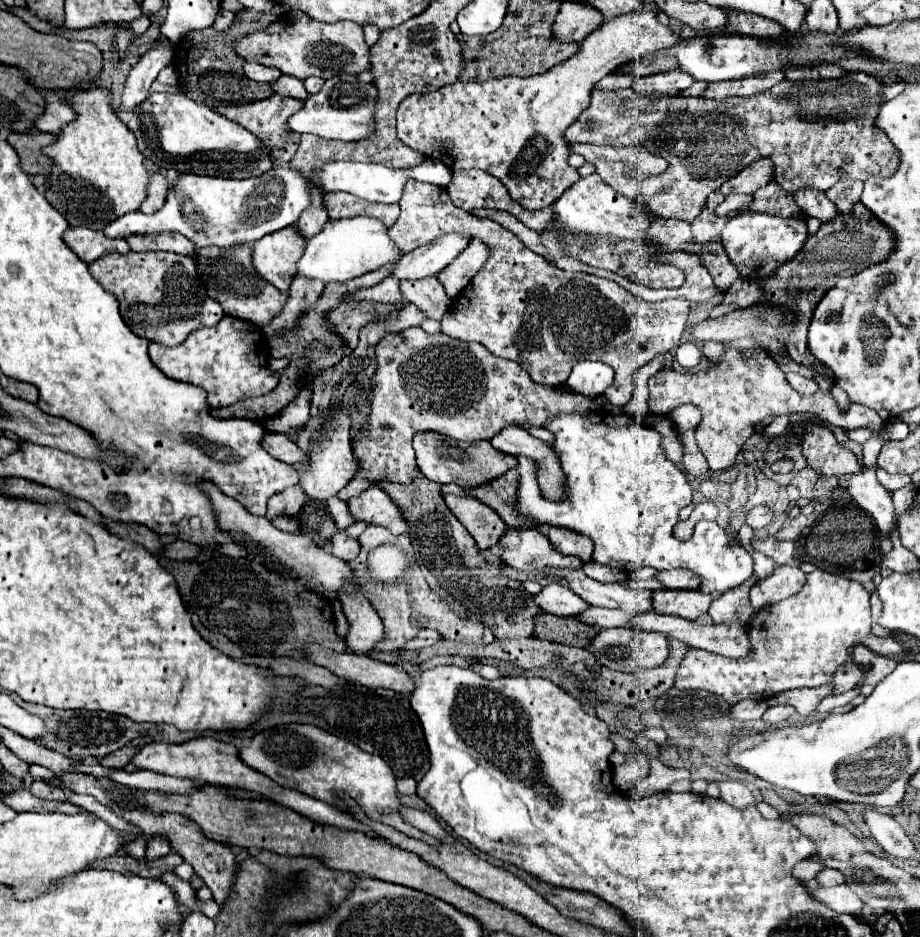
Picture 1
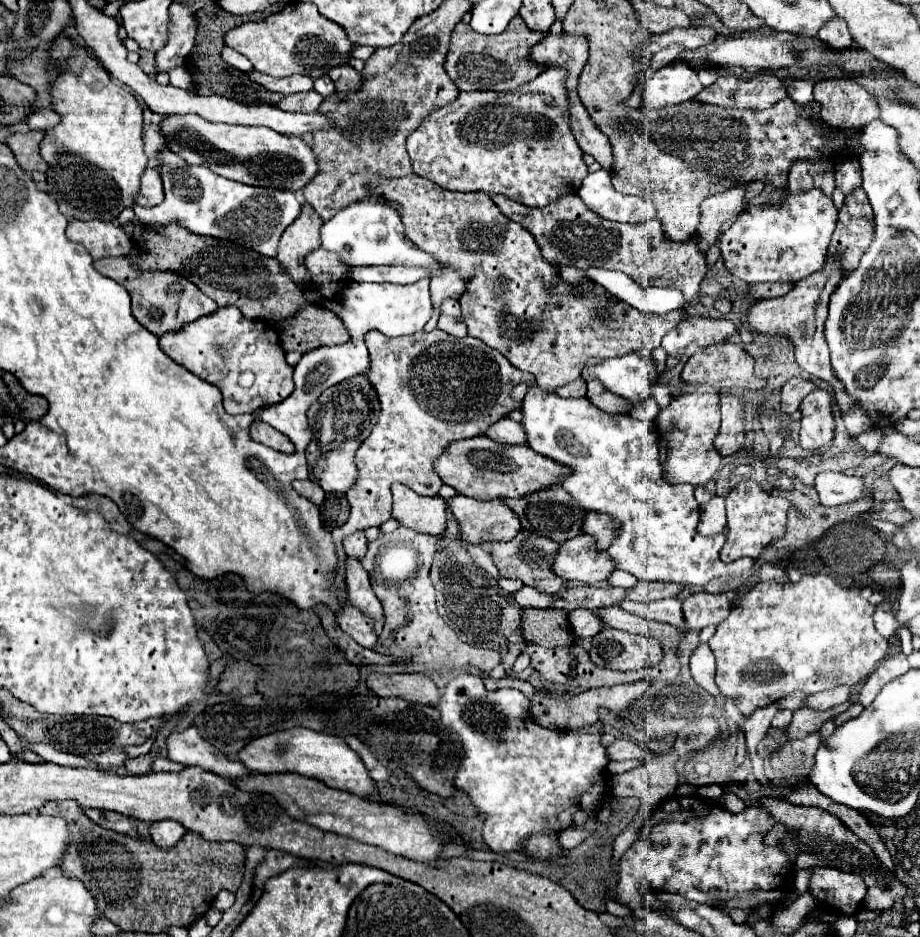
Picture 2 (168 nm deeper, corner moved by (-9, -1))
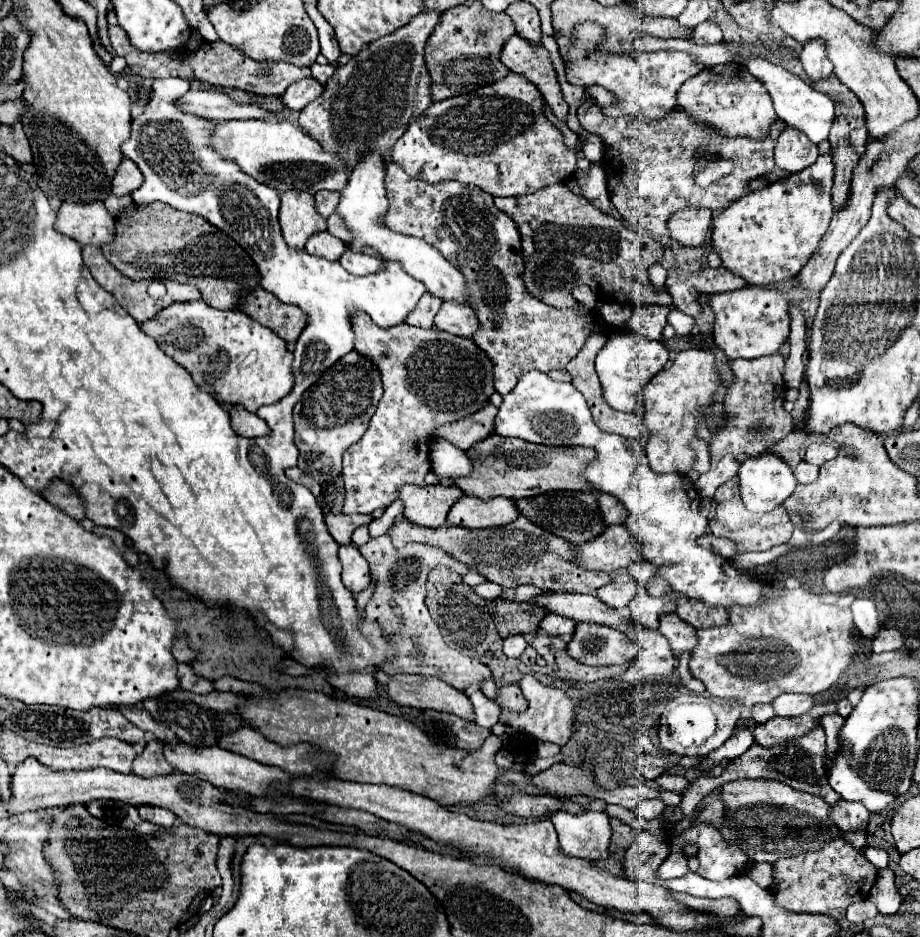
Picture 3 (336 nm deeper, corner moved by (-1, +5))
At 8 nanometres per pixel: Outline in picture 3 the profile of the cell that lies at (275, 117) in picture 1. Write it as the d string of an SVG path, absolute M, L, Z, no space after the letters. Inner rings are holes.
M304 78L292 86L288 86L288 90L284 92L282 100L284 106L292 108L292 110L302 110L306 108L312 100L316 100L320 94L324 92L324 86L318 84L318 80L314 78Z

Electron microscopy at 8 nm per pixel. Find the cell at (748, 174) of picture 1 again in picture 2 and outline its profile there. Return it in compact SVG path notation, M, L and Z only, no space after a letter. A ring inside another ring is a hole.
M746 184L734 186L726 192L712 194L702 202L702 218L698 224L698 246L709 250L715 245L714 240L722 230L722 224L728 224L738 214L742 214L752 200L746 198Z

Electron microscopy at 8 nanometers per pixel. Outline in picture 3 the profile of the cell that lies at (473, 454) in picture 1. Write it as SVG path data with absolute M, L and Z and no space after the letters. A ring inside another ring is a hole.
M488 436L476 442L470 450L470 460L474 462L474 470L470 476L456 478L454 484L460 486L464 494L478 496L482 500L494 496L506 496L512 500L540 496L544 492L554 490L584 490L598 492L584 480L584 468L596 458L594 448L584 446L544 446L532 444L520 438L504 438L504 436Z

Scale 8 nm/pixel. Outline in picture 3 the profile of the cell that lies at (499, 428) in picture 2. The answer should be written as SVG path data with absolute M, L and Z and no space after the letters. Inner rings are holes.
M484 406L480 412L474 412L472 416L466 416L464 420L456 420L452 424L444 424L436 428L436 436L442 436L450 440L458 448L472 448L478 440L490 436L494 432L494 416L498 408Z

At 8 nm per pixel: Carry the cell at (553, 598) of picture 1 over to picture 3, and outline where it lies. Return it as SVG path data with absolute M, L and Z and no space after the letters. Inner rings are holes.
M494 582L476 584L476 586L472 586L472 590L474 590L478 596L486 598L486 600L496 600L496 598L500 598L500 594L502 594L502 588L500 588L498 584L494 584Z

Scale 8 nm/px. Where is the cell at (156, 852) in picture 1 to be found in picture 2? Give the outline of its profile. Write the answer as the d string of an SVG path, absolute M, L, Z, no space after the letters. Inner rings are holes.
M162 820L162 822L154 822L150 826L152 842L156 842L160 848L176 846L176 842L180 842L180 838L184 834L186 834L186 828L174 820Z

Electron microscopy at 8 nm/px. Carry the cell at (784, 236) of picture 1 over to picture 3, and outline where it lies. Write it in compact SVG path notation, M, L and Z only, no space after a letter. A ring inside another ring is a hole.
M832 150L828 154L818 156L816 164L804 168L802 172L794 172L788 176L782 176L768 184L762 190L748 192L740 200L732 202L724 212L720 212L712 222L712 246L720 252L722 264L746 278L748 284L774 284L782 282L786 278L792 278L804 268L804 264L810 260L814 250L818 248L820 238L828 230L834 206L832 206L832 184L834 184L834 162L832 162Z

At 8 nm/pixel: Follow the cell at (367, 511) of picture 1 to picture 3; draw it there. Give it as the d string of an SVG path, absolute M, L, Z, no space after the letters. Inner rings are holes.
M406 484L400 490L400 500L404 502L404 516L412 524L426 528L438 528L446 524L448 510L458 502L464 492L458 486L412 486Z

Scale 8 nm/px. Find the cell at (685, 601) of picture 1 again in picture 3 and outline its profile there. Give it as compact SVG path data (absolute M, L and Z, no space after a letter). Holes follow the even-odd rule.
M686 600L678 604L676 614L686 620L696 630L700 628L714 628L714 626L726 626L728 624L728 610L724 608L708 608L706 604L700 604L698 600Z

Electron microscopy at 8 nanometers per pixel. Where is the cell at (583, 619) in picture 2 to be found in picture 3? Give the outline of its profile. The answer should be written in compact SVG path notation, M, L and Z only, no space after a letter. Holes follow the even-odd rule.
M546 614L540 622L538 628L542 634L550 634L550 636L572 636L576 630L576 622L568 620L564 616L556 616L556 614Z

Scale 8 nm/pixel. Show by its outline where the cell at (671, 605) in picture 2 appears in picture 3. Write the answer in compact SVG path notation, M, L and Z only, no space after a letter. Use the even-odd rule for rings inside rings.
M676 614L660 616L660 632L664 636L668 636L668 642L674 652L694 650L694 646L698 642L696 630L690 624L686 624L684 620L680 620Z

